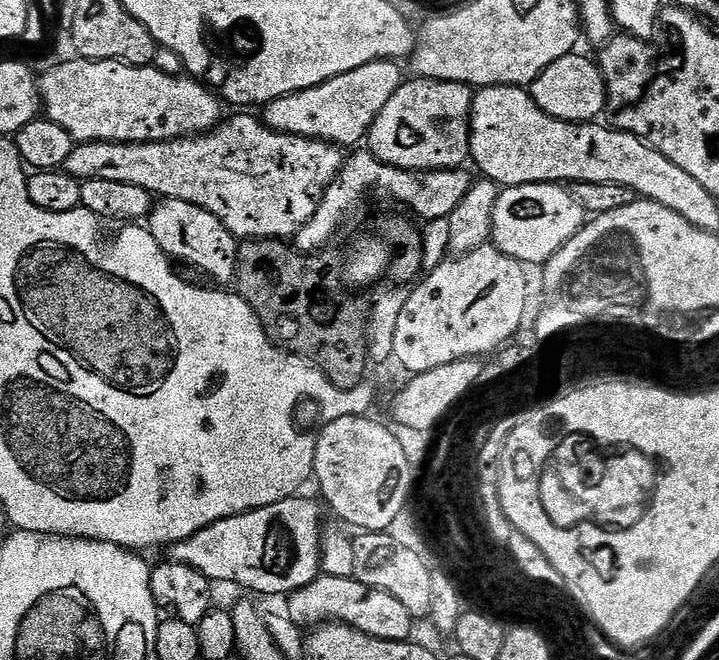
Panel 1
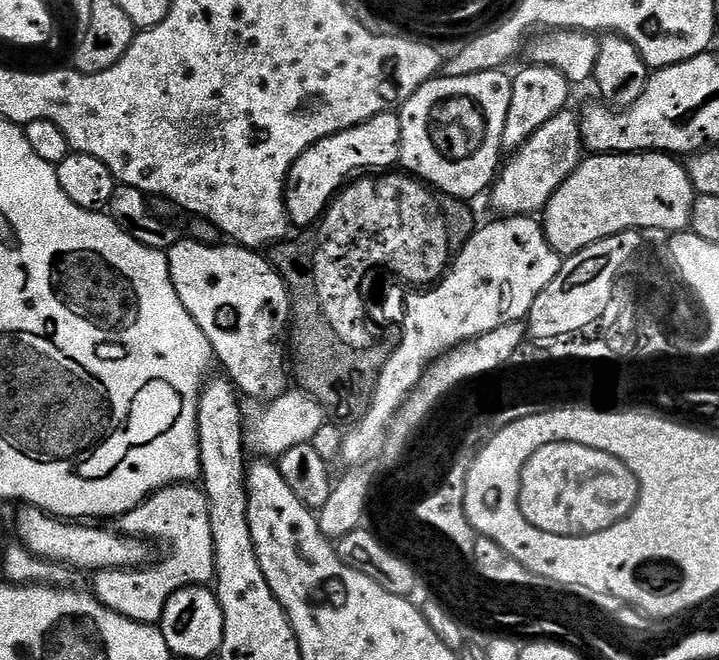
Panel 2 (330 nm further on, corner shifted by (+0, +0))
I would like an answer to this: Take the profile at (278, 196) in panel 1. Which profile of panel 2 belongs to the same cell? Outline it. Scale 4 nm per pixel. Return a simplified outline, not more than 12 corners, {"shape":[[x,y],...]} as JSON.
{"shape":[[389,110],[310,146],[284,189],[288,219],[315,225],[359,168],[400,164]]}

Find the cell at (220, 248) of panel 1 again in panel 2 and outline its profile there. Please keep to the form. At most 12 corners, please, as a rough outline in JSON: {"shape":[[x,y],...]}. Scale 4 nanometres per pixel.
{"shape":[[182,238],[182,306],[245,397],[290,388],[292,298],[259,251]]}

